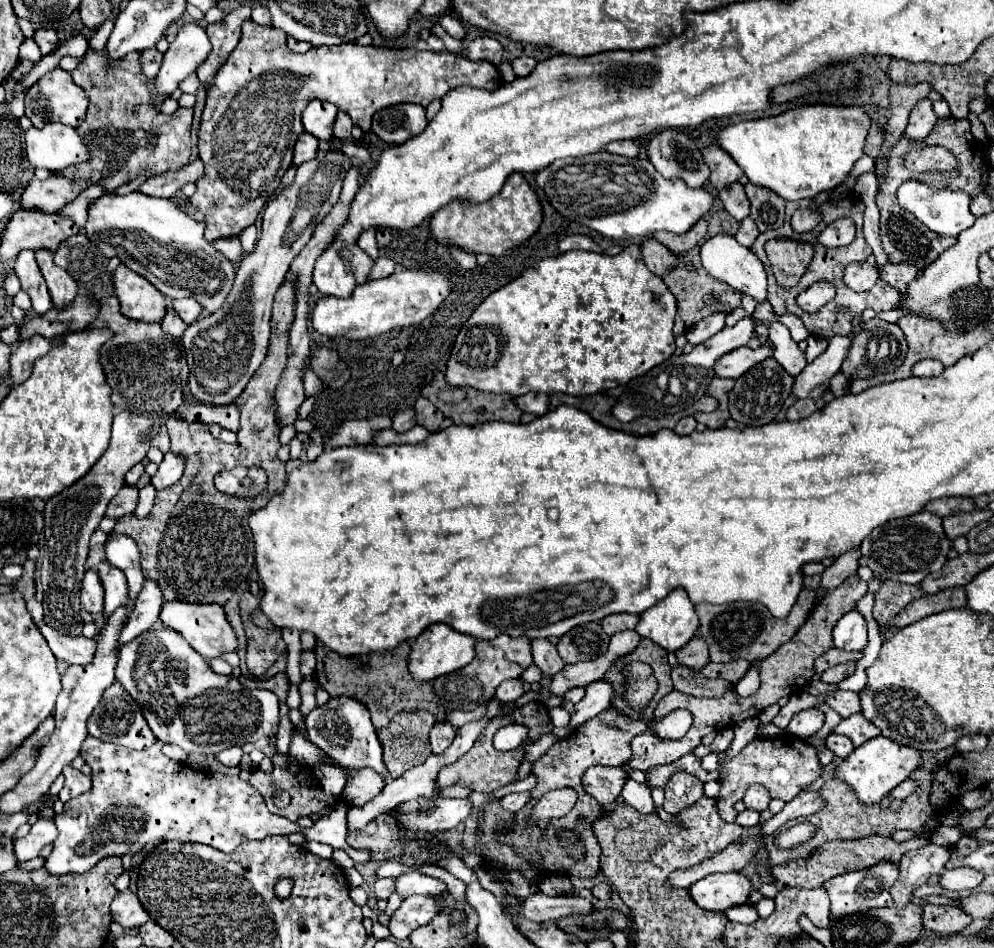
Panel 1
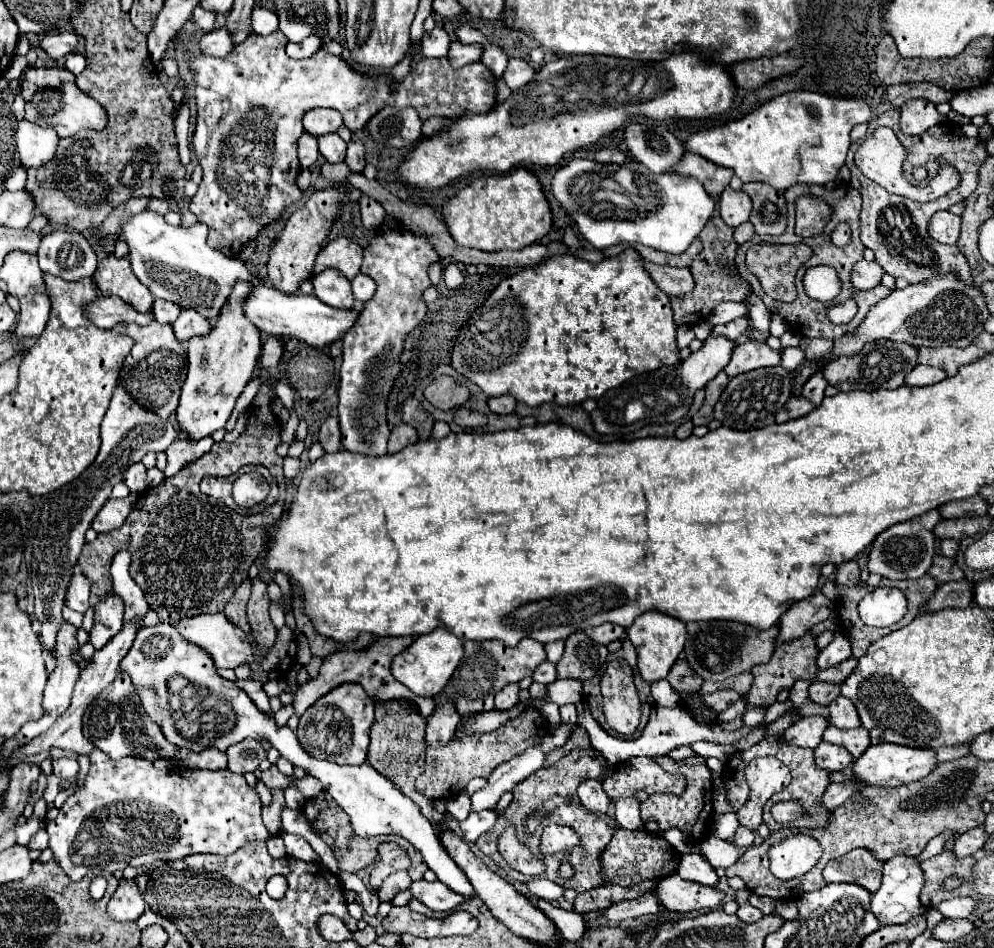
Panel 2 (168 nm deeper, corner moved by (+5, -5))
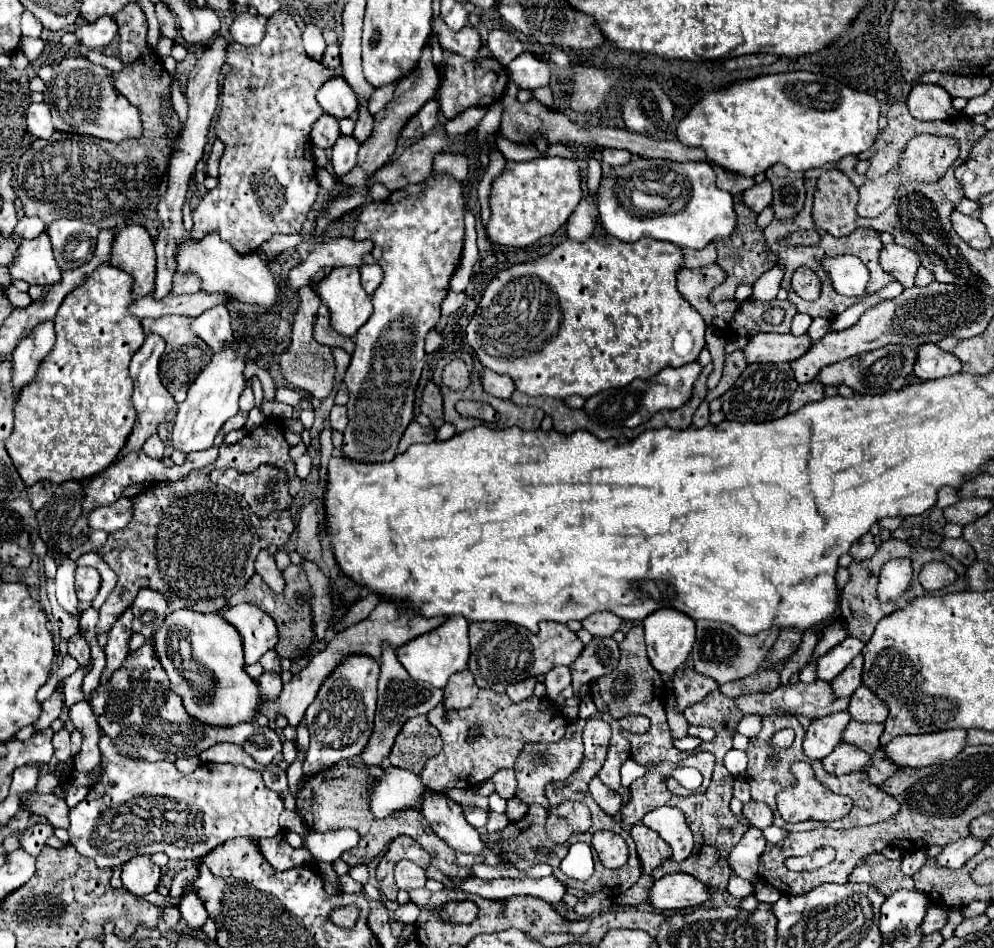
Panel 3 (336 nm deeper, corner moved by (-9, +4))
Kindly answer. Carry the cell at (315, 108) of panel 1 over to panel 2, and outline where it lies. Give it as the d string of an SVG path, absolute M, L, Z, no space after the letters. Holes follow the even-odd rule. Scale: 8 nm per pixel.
M316 107L304 115L304 129L316 137L326 135L326 133L334 133L340 125L342 125L342 115L334 109Z

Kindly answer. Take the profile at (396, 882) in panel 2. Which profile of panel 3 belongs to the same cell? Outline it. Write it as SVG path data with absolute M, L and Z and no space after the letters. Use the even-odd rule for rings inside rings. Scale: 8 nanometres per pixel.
M402 860L396 864L394 868L396 874L396 884L400 890L412 890L412 888L424 888L426 884L426 874L420 866L416 866L414 862Z

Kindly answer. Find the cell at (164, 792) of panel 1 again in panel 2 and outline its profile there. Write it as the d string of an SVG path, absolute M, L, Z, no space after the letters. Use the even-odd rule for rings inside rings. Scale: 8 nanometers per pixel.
M94 749L90 753L90 771L84 785L66 799L58 817L48 821L46 831L50 835L54 859L72 881L80 881L86 873L96 869L114 873L128 865L140 867L152 861L176 861L196 853L230 855L250 841L266 841L270 833L262 823L260 811L262 803L258 793L248 787L244 775L230 773L228 769L188 769L186 777L176 771L160 771L140 757L122 757L114 761L100 749Z

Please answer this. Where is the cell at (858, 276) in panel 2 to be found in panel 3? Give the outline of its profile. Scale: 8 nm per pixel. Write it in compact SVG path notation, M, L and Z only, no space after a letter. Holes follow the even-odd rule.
M888 244L880 252L880 266L884 272L890 272L896 280L900 280L904 288L912 288L916 270L920 266L920 258L904 246Z

